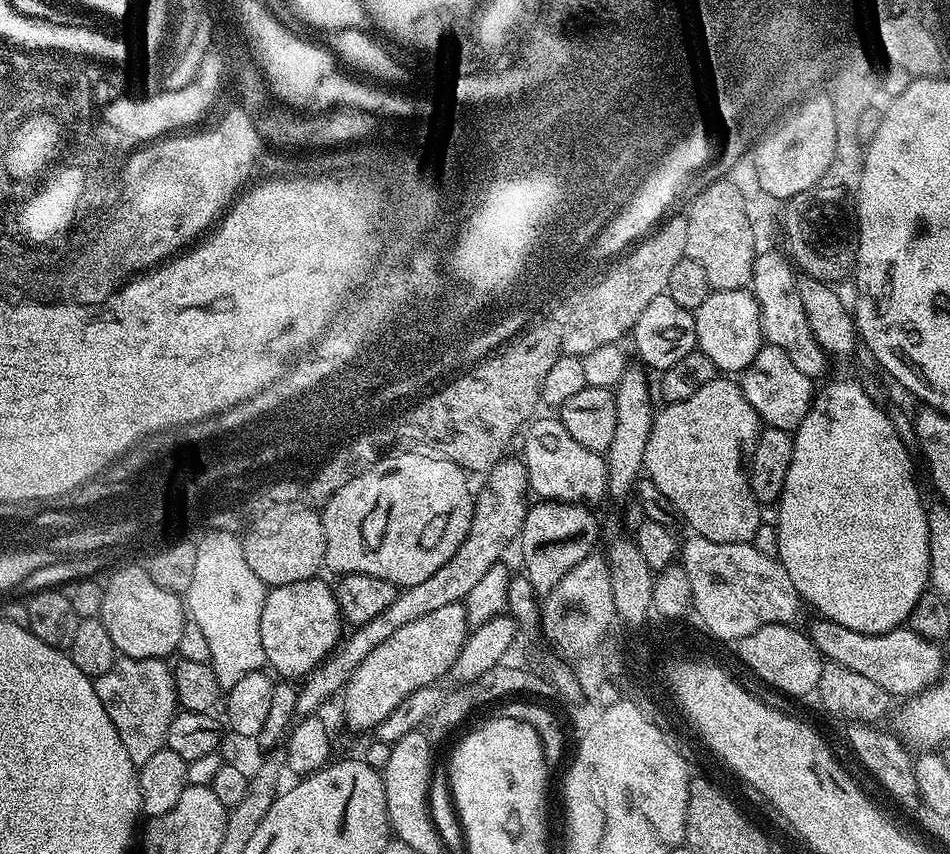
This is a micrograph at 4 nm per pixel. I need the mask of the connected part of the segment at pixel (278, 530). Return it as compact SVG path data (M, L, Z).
M285 505L271 507L260 520L254 522L251 533L241 539L243 553L250 570L266 586L276 587L290 582L313 579L323 565L325 552L325 530L323 517L310 506L298 510Z

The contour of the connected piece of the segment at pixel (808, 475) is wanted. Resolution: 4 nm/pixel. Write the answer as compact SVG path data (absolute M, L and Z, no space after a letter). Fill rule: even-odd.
M832 380L824 389L815 393L812 409L806 414L799 428L795 429L792 441L792 457L790 470L786 474L784 493L780 495L778 509L780 520L776 524L778 550L776 556L780 564L790 574L790 582L798 590L801 601L813 604L819 615L826 620L833 620L850 630L858 630L866 634L882 634L901 627L909 619L921 595L929 587L930 546L927 534L926 504L920 501L920 492L916 489L916 480L912 477L912 460L908 457L909 445L901 440L895 432L887 411L879 408L868 397L868 392L856 380Z

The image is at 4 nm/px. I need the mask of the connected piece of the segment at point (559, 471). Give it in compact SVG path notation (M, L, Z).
M559 418L533 419L523 433L523 440L522 461L528 472L528 487L540 495L537 497L566 504L605 499L608 490L608 465L605 457L594 450L586 450L582 442L574 442L574 438L570 438L570 430L562 426Z

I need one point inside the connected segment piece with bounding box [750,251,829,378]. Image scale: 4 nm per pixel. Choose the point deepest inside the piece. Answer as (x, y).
(784, 323)

